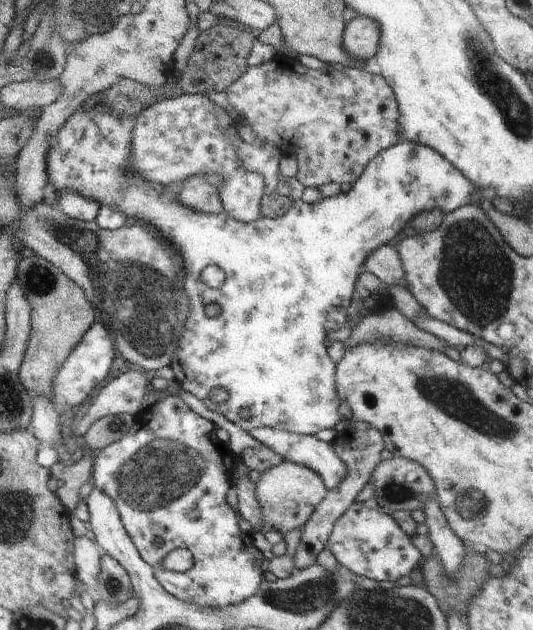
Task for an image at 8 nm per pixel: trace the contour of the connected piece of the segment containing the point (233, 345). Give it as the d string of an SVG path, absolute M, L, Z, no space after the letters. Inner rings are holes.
M101 103L84 111L81 110L81 107L77 108L70 115L70 118L57 130L55 137L53 137L50 143L47 158L47 175L49 183L60 193L72 191L74 194L91 200L92 202L97 202L101 206L111 206L126 218L132 217L137 221L144 221L144 224L153 226L166 237L167 241L174 247L174 250L178 251L179 258L182 259L182 269L187 273L187 275L185 275L185 293L188 297L188 308L190 312L188 313L185 329L179 338L177 349L169 364L169 367L173 369L173 373L175 374L176 383L180 385L183 390L196 395L205 404L205 407L208 407L215 413L223 414L225 419L238 425L246 432L255 428L270 427L313 436L317 431L321 431L321 429L333 428L338 421L341 421L339 417L339 405L341 401L335 387L336 365L332 362L328 354L327 332L330 329L338 330L347 325L348 307L352 302L357 278L362 274L361 271L363 271L361 267L363 267L368 256L377 248L380 248L385 245L387 241L391 241L391 239L397 237L399 232L403 231L403 229L409 225L412 217L435 208L440 209L446 214L467 204L477 204L477 198L480 196L480 192L474 186L473 182L470 182L440 153L437 153L437 151L426 145L405 140L381 150L365 166L360 178L357 179L355 183L352 183L352 187L349 191L322 198L312 204L308 204L302 200L294 201L285 215L271 219L261 214L255 222L243 223L231 218L223 209L219 213L212 214L191 209L184 203L181 203L169 187L151 182L150 179L138 174L132 150L135 122L135 116L120 116L119 114L113 113L109 106L104 106ZM213 264L217 264L221 267L226 275L225 283L218 288L205 285L205 283L201 281L201 277L199 277L205 266ZM209 303L217 303L217 305L219 305L219 315L214 318L210 318L205 314L205 305L209 305ZM215 387L223 387L223 389L228 391L229 397L227 401L221 404L211 402L209 393L211 393ZM241 409L249 409L251 416L247 417L247 419L241 417L241 413L239 412Z

